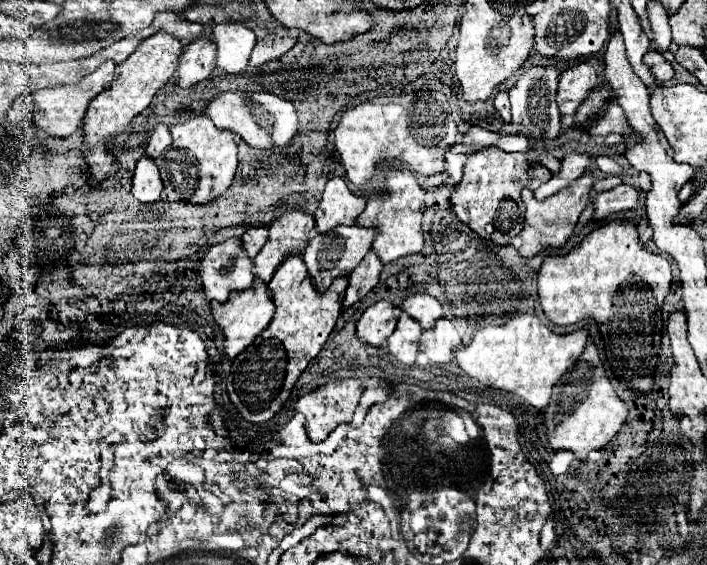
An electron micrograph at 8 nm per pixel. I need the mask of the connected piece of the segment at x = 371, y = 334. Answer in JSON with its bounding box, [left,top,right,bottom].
[356,302,396,346]

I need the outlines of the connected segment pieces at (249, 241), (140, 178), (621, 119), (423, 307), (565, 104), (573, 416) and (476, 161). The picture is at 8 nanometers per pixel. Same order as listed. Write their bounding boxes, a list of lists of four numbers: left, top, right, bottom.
[[242,228,268,258],[132,156,162,204],[588,102,634,136],[400,292,442,330],[556,58,600,116],[544,344,628,460],[450,148,552,246]]

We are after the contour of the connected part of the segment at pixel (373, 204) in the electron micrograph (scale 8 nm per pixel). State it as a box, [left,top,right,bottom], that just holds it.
[356,168,424,264]

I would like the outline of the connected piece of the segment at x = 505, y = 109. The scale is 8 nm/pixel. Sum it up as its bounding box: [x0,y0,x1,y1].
[494,92,510,122]

